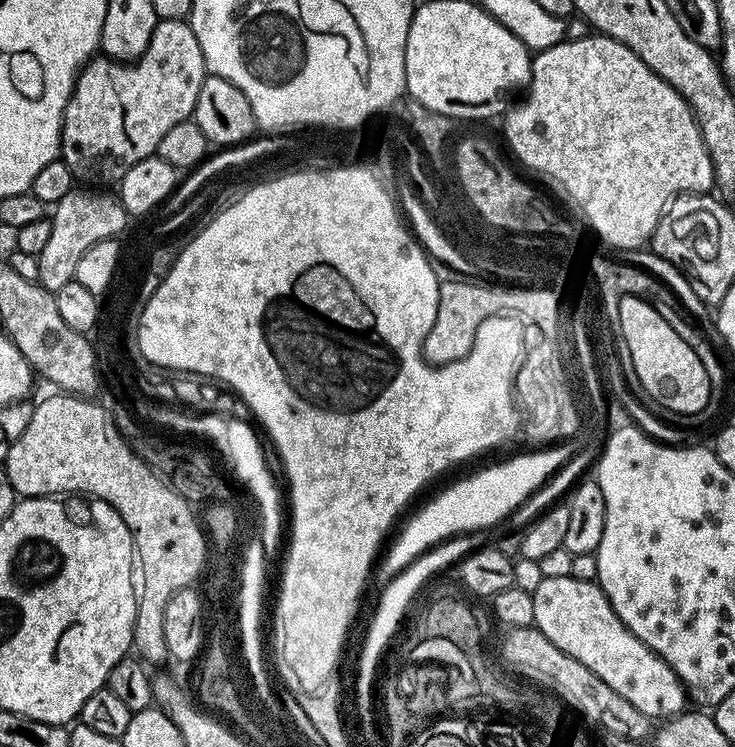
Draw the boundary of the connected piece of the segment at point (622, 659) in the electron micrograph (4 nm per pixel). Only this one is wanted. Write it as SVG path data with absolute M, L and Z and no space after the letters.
M572 575L544 578L542 586L531 593L534 598L534 626L546 634L558 650L570 654L570 658L578 658L582 666L594 670L606 686L618 690L618 694L622 694L626 702L638 706L642 714L653 718L671 718L685 711L686 691L674 670L670 670L662 657L634 638L626 626L622 626L599 584L579 580Z

